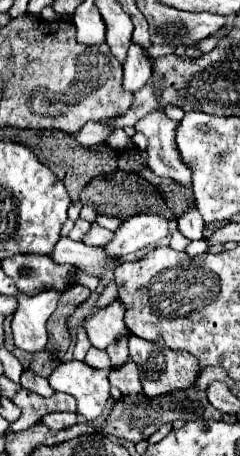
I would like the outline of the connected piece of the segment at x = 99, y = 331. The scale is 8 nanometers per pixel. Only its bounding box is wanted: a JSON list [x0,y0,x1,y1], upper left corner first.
[86,300,128,350]

